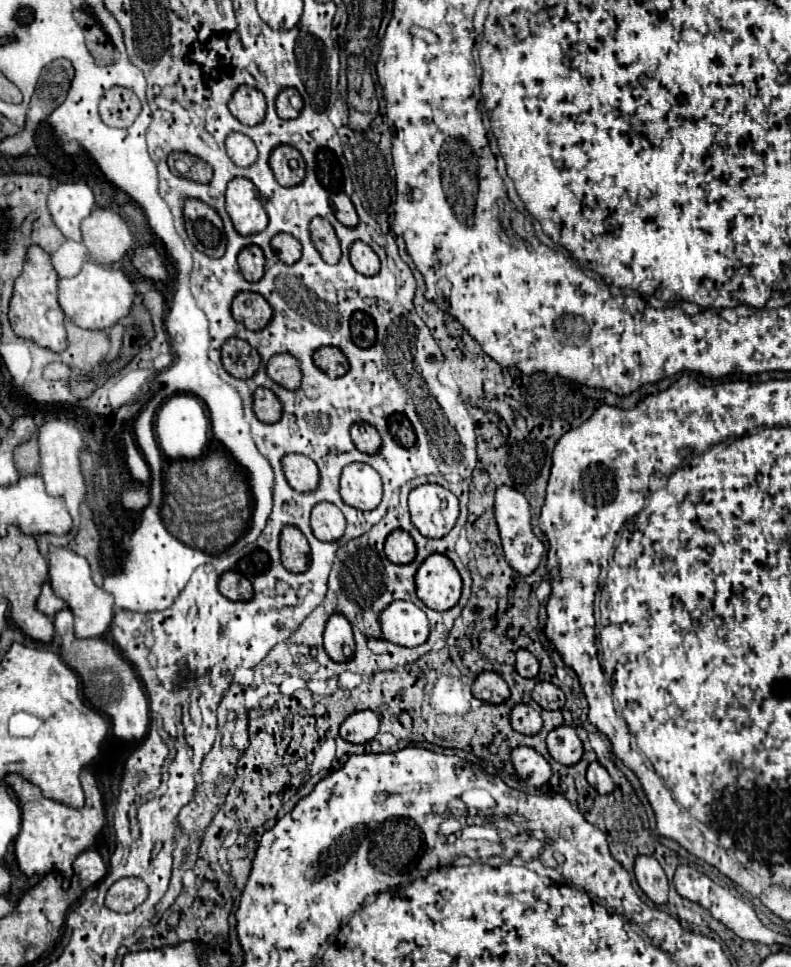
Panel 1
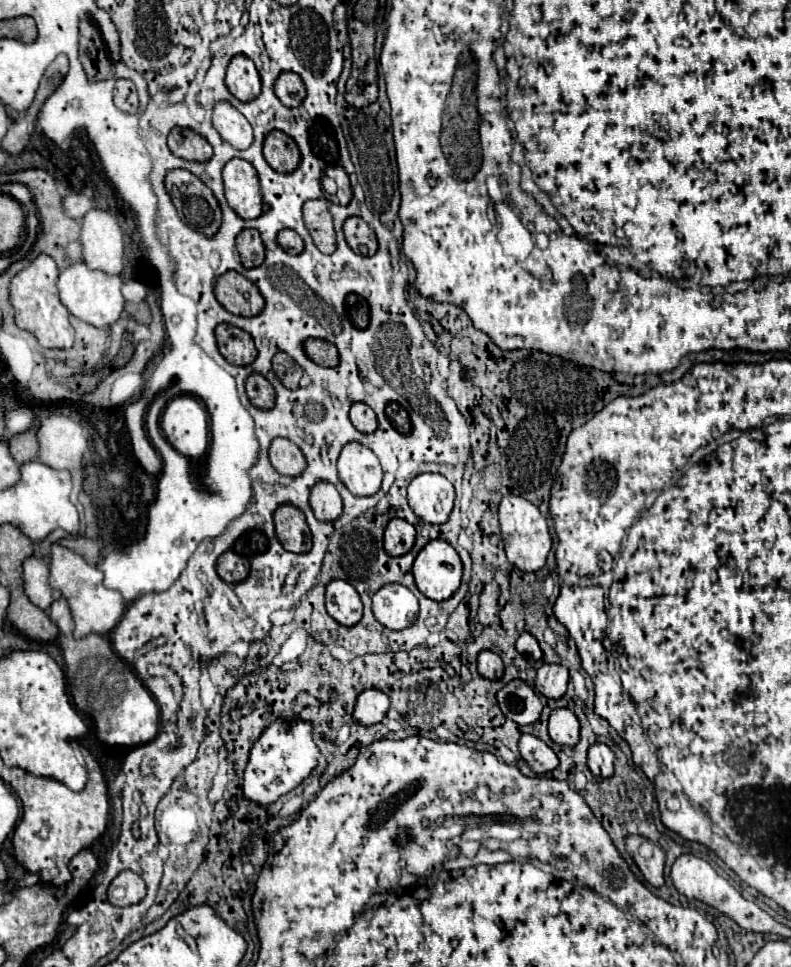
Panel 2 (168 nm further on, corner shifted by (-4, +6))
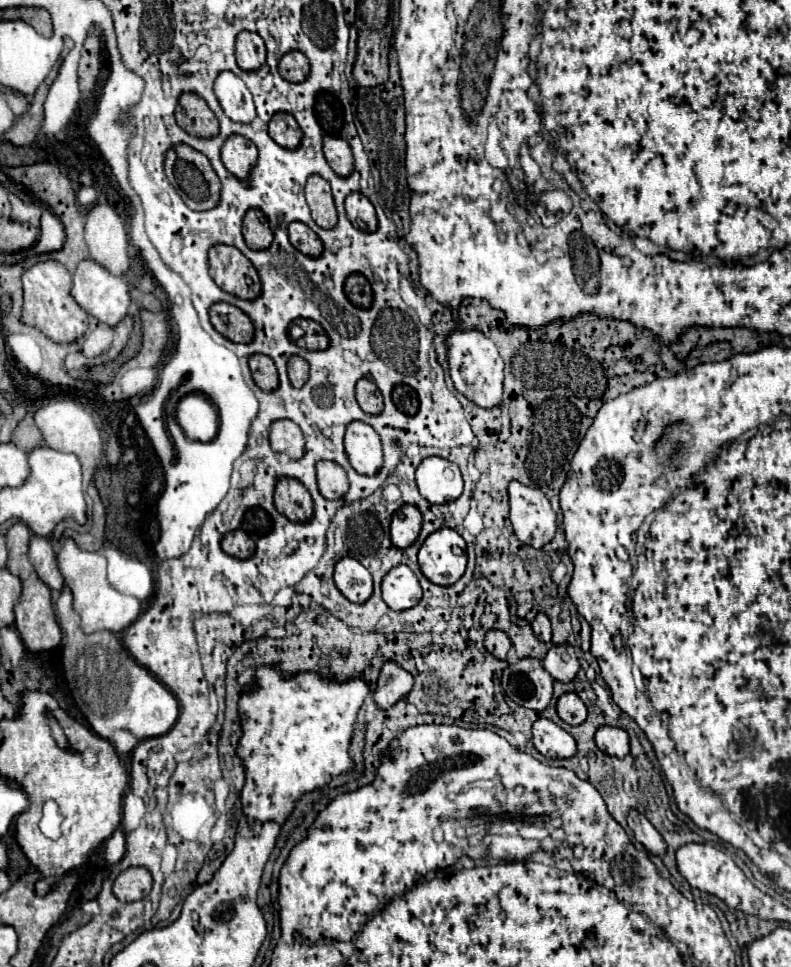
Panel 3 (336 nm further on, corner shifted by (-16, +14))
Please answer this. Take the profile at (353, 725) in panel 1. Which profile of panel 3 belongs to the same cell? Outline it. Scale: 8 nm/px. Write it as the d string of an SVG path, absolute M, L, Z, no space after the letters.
M384 662L382 670L380 670L380 678L376 682L376 690L374 690L374 702L378 708L388 710L392 708L398 700L402 700L410 690L412 690L412 676L398 668L394 662Z

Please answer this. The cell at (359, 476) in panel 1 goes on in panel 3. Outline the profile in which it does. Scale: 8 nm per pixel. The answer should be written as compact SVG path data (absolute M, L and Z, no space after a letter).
M352 422L346 428L344 444L346 444L348 460L358 474L374 476L384 466L380 436L376 434L376 430L370 424Z

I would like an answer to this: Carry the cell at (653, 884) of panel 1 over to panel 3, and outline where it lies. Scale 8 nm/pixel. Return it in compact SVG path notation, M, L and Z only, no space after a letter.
M630 810L630 814L628 814L628 826L630 826L634 838L636 838L648 852L652 852L652 854L656 854L656 856L664 856L664 854L666 854L668 846L666 846L664 838L660 836L660 832L658 832L642 814L638 814L636 810Z

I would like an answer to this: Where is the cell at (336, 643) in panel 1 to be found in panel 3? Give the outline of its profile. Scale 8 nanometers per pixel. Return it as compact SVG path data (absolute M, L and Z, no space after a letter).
M342 558L334 570L336 588L346 600L354 604L364 604L372 596L372 576L370 572L354 558Z

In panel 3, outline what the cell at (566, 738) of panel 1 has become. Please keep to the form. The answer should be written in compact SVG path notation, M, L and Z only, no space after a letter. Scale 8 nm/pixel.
M572 692L562 694L556 708L558 708L558 716L570 726L580 726L588 716L584 702L578 698L578 694L572 694Z

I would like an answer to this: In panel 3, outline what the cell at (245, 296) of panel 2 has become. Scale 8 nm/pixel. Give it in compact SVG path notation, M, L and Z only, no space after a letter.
M218 244L210 250L210 274L224 292L240 300L254 300L262 292L256 268L234 246Z

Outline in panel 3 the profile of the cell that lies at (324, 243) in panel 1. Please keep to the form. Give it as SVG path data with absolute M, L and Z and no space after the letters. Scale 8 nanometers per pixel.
M310 176L304 192L306 192L306 202L312 210L312 220L324 230L334 228L338 216L336 216L336 206L332 200L330 184L320 176Z

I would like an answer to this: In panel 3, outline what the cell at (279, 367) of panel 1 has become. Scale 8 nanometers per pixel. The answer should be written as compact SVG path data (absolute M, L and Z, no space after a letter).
M292 356L288 360L288 378L292 382L294 388L302 388L304 382L308 380L310 376L310 368L308 368L308 362L300 356Z

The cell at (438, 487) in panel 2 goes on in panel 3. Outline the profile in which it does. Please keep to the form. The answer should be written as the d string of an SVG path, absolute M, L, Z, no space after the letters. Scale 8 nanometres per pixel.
M426 458L416 470L416 484L420 494L432 504L446 504L458 500L462 494L460 468L442 458Z

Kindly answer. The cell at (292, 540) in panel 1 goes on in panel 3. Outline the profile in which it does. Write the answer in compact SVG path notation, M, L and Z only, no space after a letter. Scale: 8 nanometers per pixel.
M282 478L276 484L274 504L290 522L306 522L314 516L314 502L310 492L294 478Z

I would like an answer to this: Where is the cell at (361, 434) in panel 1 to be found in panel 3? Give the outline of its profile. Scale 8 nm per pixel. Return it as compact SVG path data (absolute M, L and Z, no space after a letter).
M362 378L358 384L356 384L356 400L360 404L360 408L366 412L366 414L380 414L384 410L384 400L382 400L382 394L378 390L378 386L366 378Z

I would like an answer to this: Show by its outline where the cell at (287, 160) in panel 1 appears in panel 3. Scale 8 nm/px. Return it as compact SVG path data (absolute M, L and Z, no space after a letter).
M286 112L274 114L274 118L268 122L268 134L276 144L280 144L286 150L294 150L302 142L302 130L298 122L294 120L292 114Z

